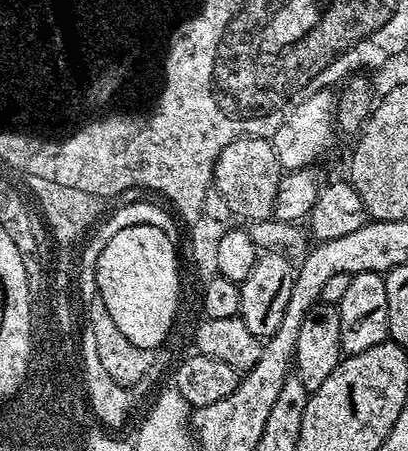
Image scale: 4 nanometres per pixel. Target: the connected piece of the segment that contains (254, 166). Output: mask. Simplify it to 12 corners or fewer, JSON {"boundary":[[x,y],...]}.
{"boundary":[[234,138],[213,188],[236,219],[272,217],[280,178],[274,145]]}

